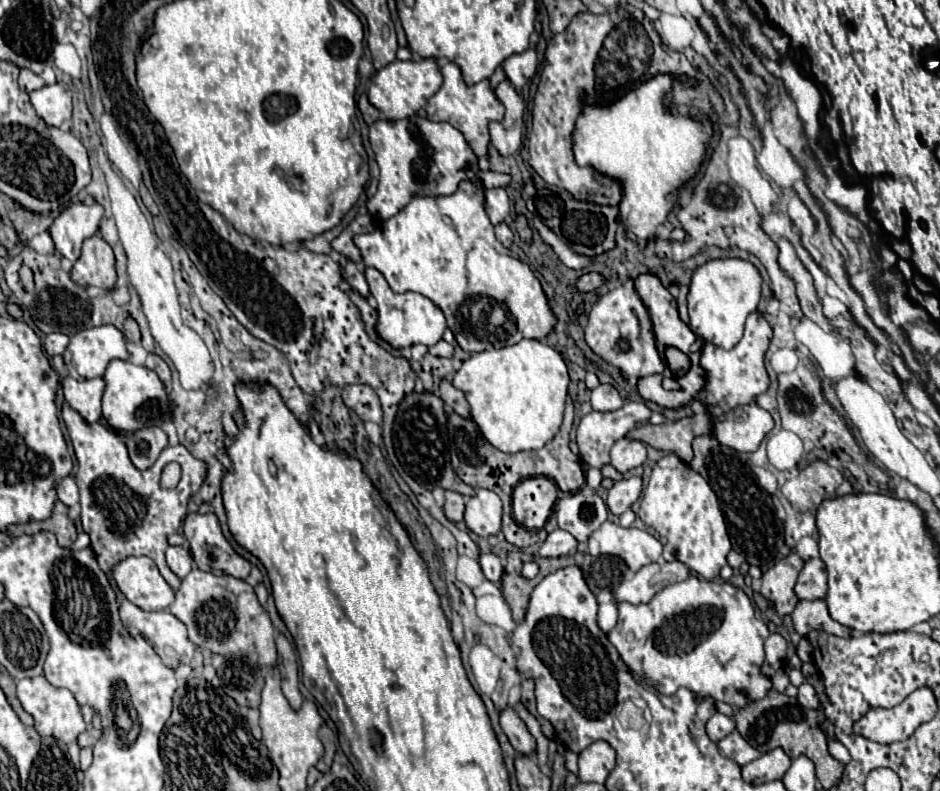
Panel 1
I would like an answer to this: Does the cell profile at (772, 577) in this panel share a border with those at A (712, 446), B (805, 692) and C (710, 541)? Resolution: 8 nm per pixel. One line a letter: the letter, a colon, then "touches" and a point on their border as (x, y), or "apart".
A: touches (771, 566)
B: apart
C: apart

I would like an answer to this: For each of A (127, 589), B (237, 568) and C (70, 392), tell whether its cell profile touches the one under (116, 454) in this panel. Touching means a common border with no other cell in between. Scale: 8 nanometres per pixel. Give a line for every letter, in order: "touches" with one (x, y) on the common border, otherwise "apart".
A: touches (155, 565)
B: touches (183, 521)
C: touches (80, 415)

